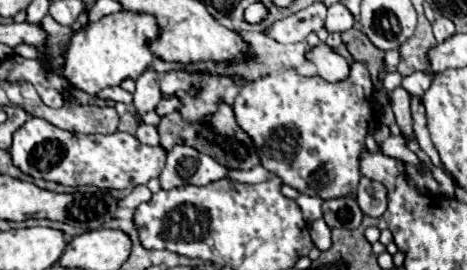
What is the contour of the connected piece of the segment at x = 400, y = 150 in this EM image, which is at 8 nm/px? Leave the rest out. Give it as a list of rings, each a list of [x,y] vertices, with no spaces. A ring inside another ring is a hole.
[[[390,136],[386,142],[380,144],[380,148],[382,148],[382,154],[386,154],[386,156],[396,156],[398,160],[404,160],[406,164],[416,166],[418,170],[422,170],[420,158],[418,158],[412,150],[408,150],[408,146],[406,146],[406,142],[404,142],[402,136]]]

